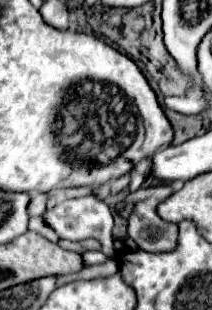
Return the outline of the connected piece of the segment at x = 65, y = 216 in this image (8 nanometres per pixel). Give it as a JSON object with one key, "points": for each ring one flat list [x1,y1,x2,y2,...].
{"points":[[84,196,84,198,72,198,68,202,56,204,52,210,46,210,46,224,66,240,86,240,94,238,102,244,102,252,106,256,114,256,114,244,112,244,112,226,114,216,106,202]]}

